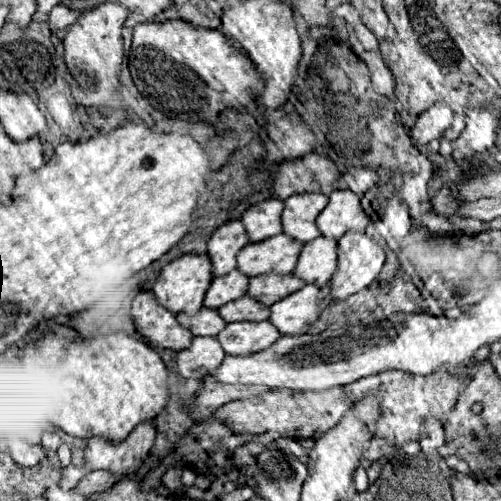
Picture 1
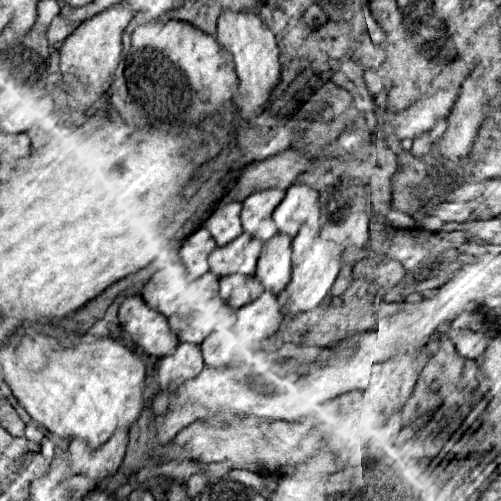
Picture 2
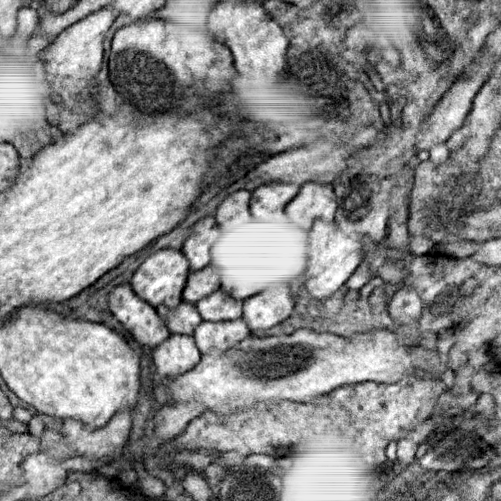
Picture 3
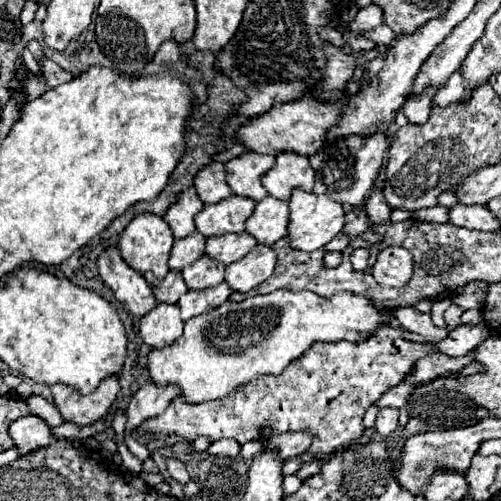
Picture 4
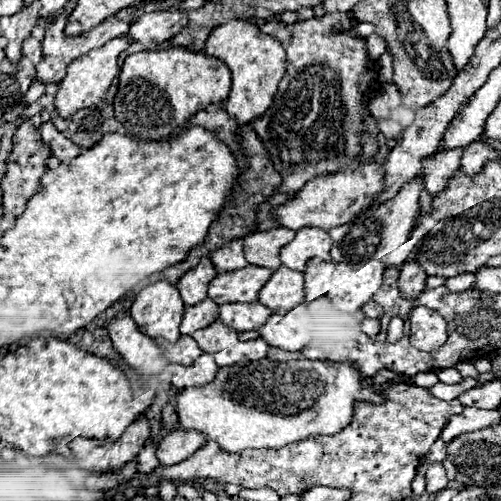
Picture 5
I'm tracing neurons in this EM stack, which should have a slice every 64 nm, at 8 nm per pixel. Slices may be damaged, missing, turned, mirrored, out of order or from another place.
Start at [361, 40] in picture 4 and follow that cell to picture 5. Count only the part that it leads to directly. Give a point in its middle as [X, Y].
[390, 129]

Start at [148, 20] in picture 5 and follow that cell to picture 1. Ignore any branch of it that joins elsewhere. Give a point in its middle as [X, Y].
[149, 3]

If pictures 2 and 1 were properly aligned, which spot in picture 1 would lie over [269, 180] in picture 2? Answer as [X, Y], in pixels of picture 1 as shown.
[311, 182]

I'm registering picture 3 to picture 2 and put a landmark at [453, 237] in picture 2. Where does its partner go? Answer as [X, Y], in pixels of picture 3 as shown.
[471, 263]

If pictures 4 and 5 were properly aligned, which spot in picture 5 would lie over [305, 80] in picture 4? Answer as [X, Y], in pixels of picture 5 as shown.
[335, 164]

